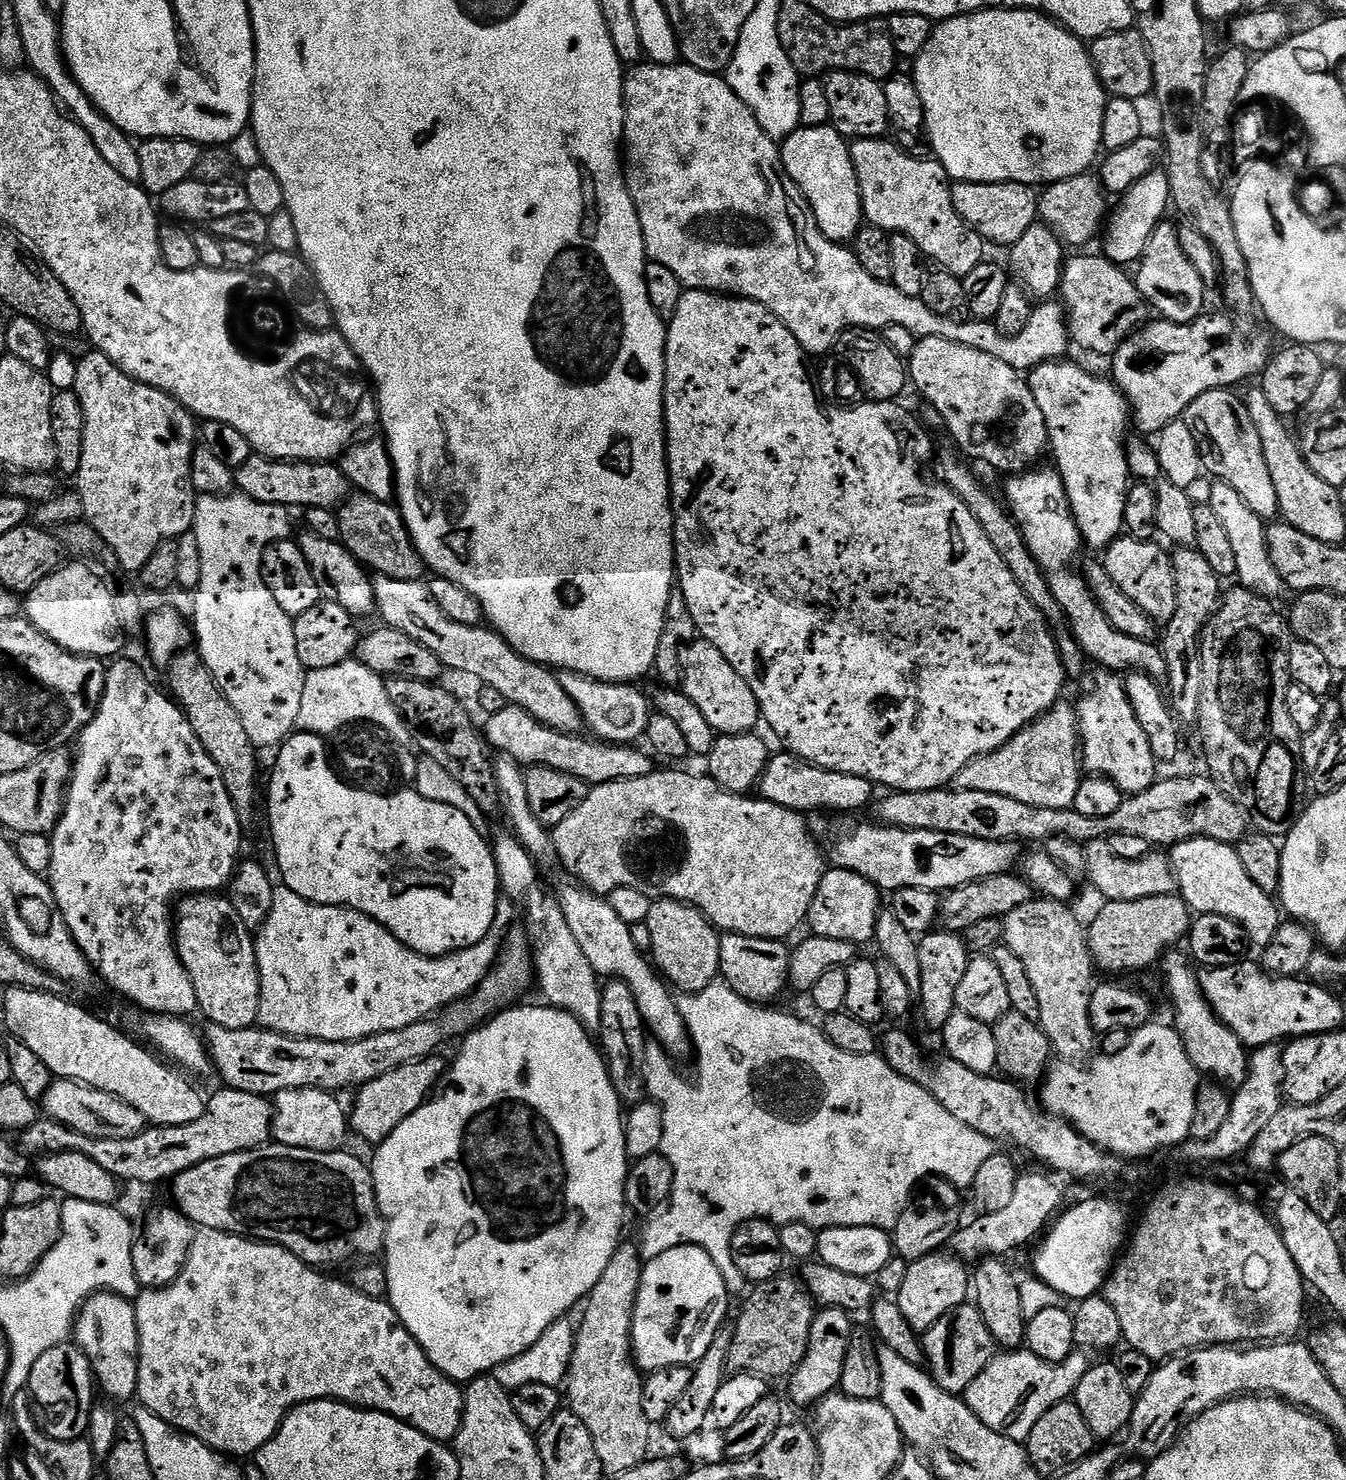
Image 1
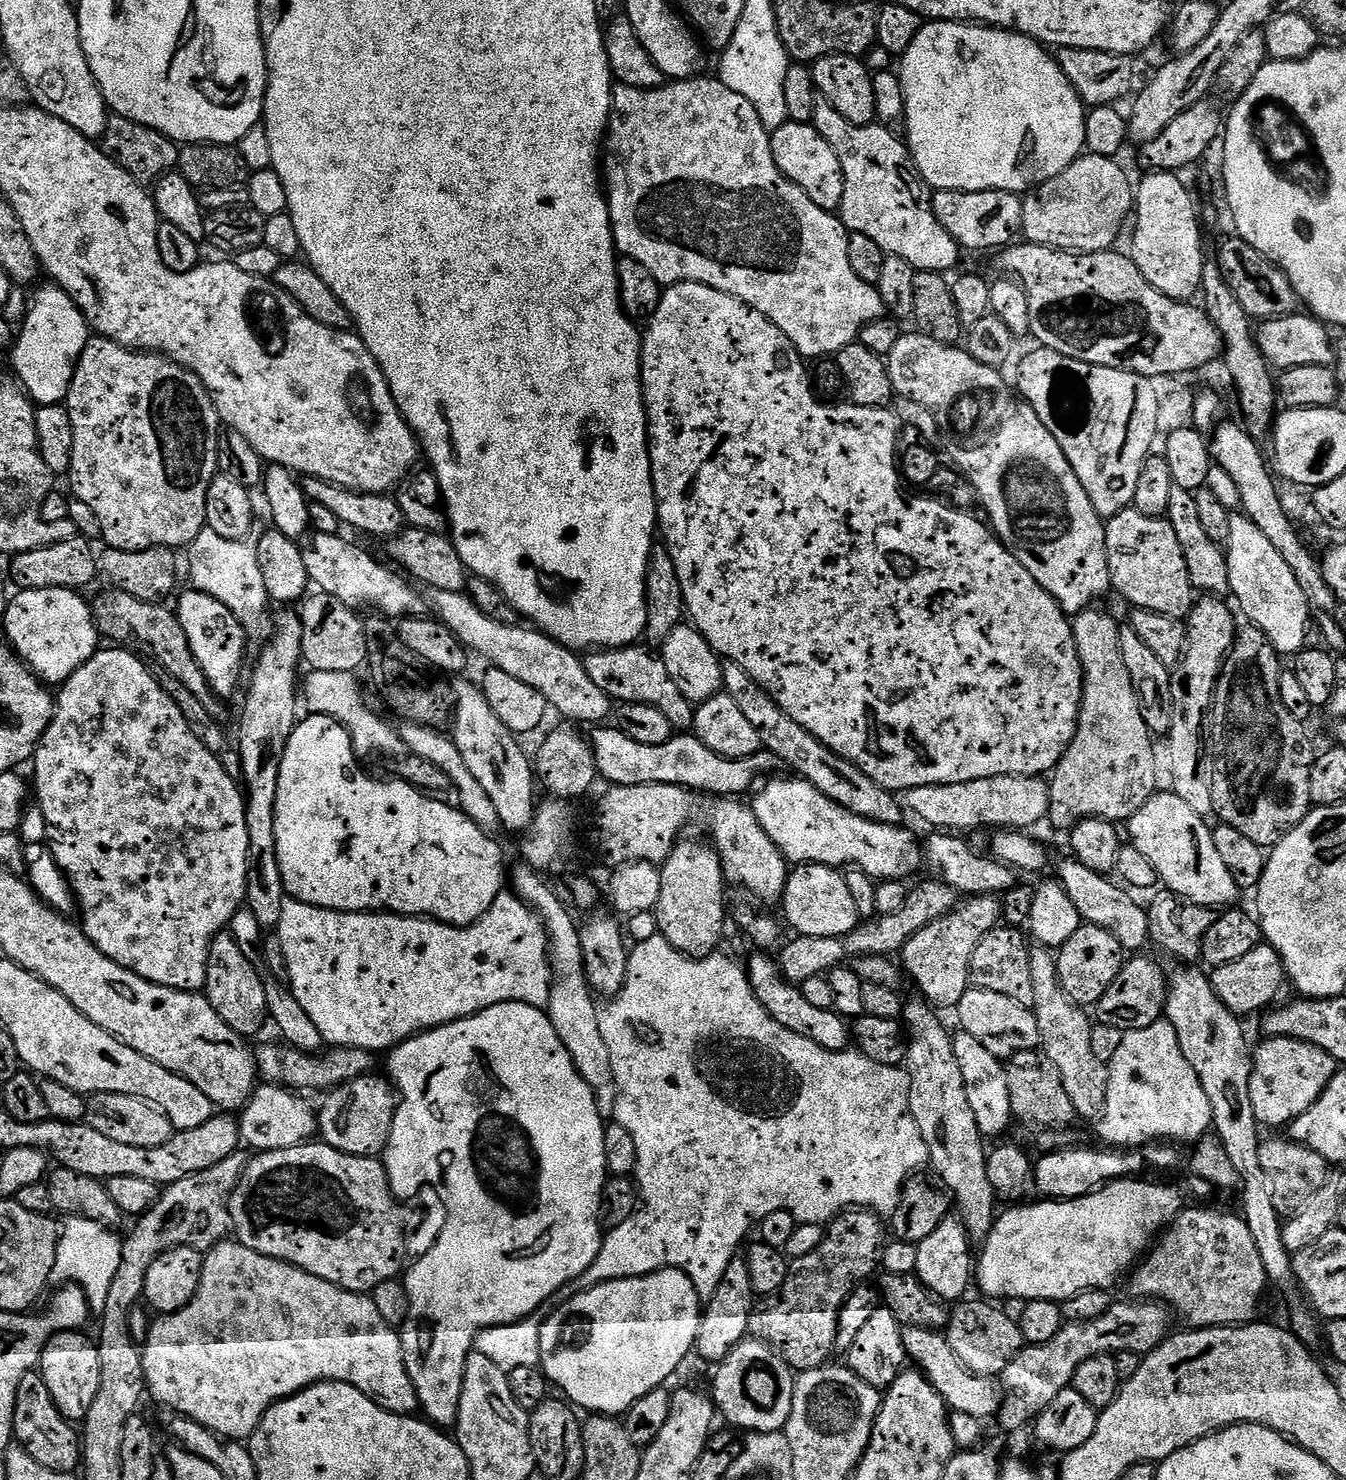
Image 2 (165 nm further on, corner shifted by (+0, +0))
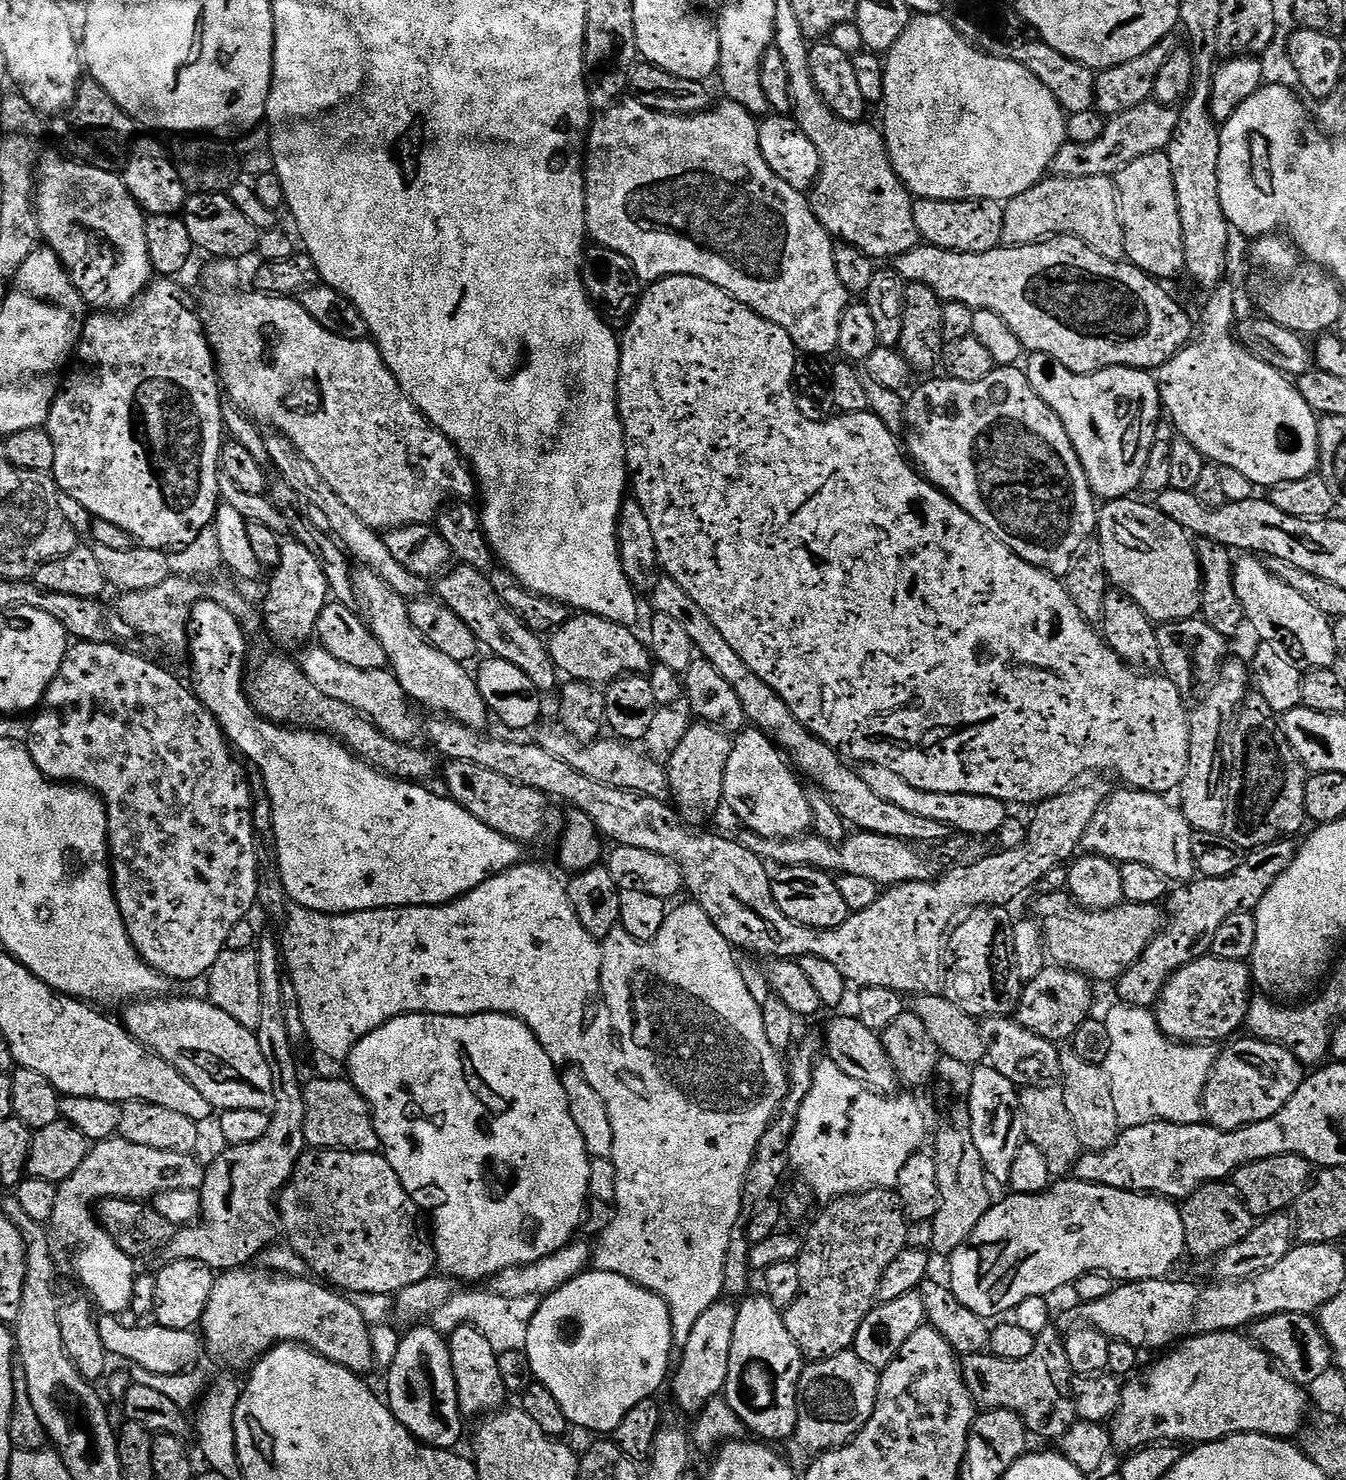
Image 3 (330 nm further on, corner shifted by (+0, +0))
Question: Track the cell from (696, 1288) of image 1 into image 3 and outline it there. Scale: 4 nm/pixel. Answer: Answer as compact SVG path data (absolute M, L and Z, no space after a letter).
M584 1270L541 1299L528 1327L524 1351L530 1358L533 1377L558 1398L569 1425L600 1432L596 1434L612 1434L638 1402L653 1399L663 1384L665 1387L674 1360L672 1348L672 1318L661 1296L622 1278L622 1274Z

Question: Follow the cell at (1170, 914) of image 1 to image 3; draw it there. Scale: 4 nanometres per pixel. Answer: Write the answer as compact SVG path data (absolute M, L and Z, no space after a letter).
M1046 966L1023 985L1020 1007L1014 1019L1026 1030L1053 1042L1071 1041L1075 1032L1089 1019L1093 981L1083 972L1069 972L1059 966Z

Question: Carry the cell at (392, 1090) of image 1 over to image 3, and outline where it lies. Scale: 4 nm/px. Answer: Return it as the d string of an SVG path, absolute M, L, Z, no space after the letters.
M347 1079L307 1081L304 1101L304 1138L313 1149L374 1152L381 1147L368 1101Z

